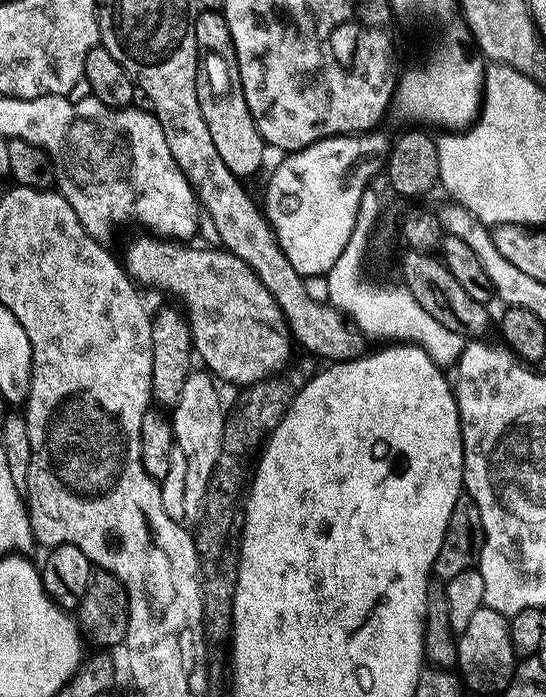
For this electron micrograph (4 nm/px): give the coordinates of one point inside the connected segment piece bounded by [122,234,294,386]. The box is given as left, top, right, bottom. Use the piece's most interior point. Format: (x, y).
(238, 331)

